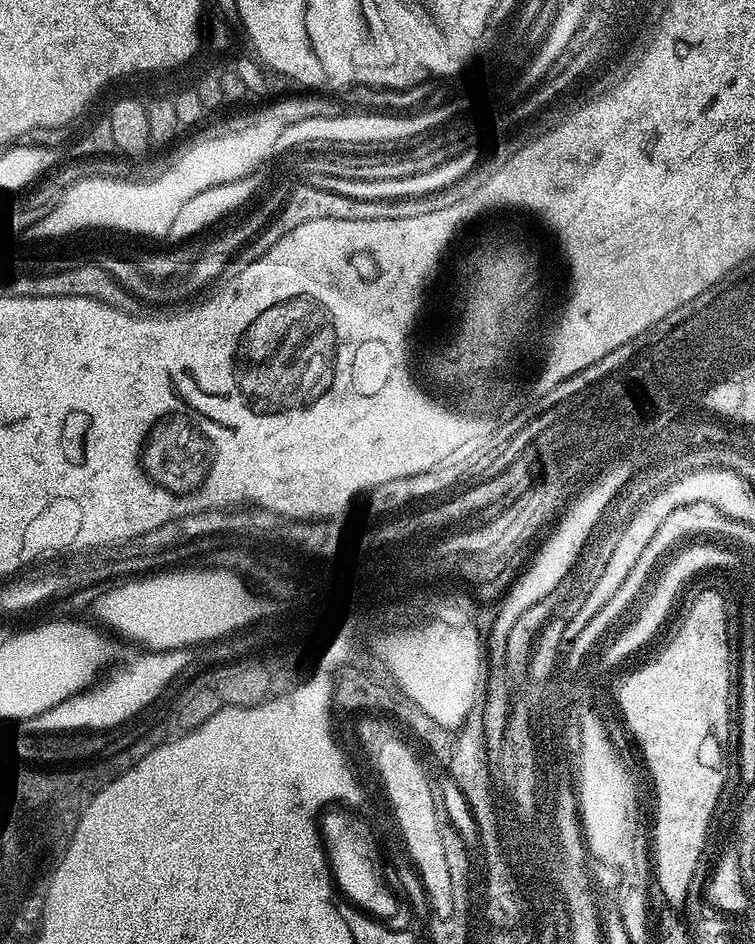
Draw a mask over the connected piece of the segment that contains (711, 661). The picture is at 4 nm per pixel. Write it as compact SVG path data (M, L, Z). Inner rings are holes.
M701 587L695 595L691 597L691 604L683 613L684 621L680 624L680 629L672 636L672 641L668 645L661 647L658 651L658 659L656 664L649 666L648 669L642 670L633 677L631 681L622 684L622 700L626 710L630 712L632 719L632 728L639 734L640 743L648 752L648 761L656 771L656 784L662 789L662 830L658 830L656 841L655 859L658 861L657 866L660 870L655 873L654 884L660 887L660 892L665 896L669 905L680 906L689 899L690 893L694 888L694 881L697 879L698 870L696 867L700 864L700 859L704 856L704 844L709 843L707 820L712 813L712 805L721 803L716 797L716 791L724 790L726 775L724 775L724 747L728 744L728 695L734 692L734 652L728 649L728 604L725 593L718 590L708 590ZM680 884L684 884L684 888L688 892L680 892Z

